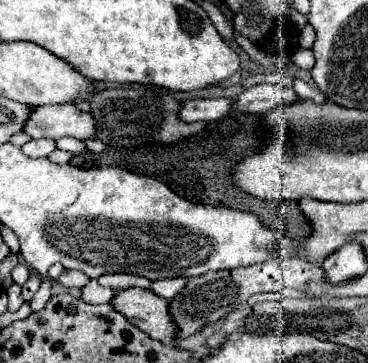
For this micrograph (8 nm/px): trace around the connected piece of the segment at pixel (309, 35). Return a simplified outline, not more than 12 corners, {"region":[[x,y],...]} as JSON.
{"region":[[310,24],[300,30],[298,46],[312,48],[316,32]]}

